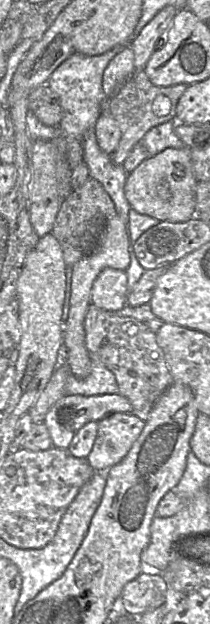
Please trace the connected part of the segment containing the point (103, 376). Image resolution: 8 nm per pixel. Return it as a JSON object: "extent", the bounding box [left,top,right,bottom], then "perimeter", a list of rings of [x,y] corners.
{"extent":[65,361,119,396],"perimeter":[[[91,361],[90,374],[79,379],[70,375],[65,385],[66,395],[97,396],[119,394],[119,387],[115,376],[99,361]]]}

